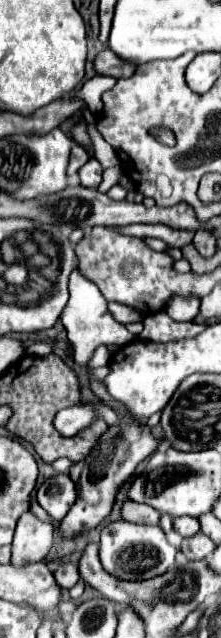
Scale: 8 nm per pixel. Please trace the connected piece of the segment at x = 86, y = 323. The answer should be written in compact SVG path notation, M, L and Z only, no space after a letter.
M71 274L69 276L69 302L61 314L61 322L69 334L71 350L73 350L73 360L79 366L87 366L95 348L101 344L117 344L125 346L127 342L133 342L135 336L127 332L123 324L119 324L107 310L107 300L101 296L99 288L91 284L83 274Z

